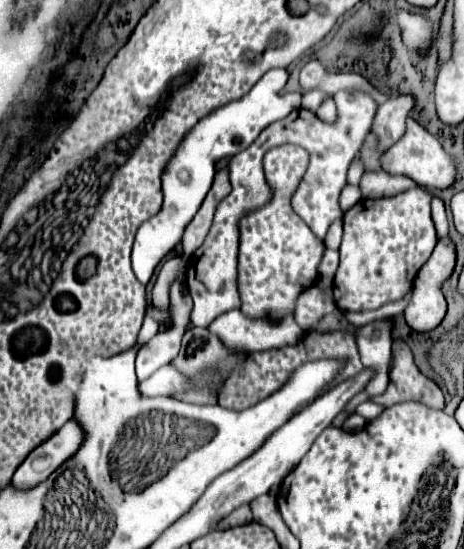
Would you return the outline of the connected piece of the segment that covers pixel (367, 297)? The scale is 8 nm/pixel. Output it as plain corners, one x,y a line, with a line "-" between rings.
411,187
393,197
361,199
345,213
345,233
339,247
339,267
335,273
333,295
341,311
365,311
379,309
389,301
401,299
411,287
419,269
427,263
427,257
437,245
437,231
431,219
431,195
423,187

